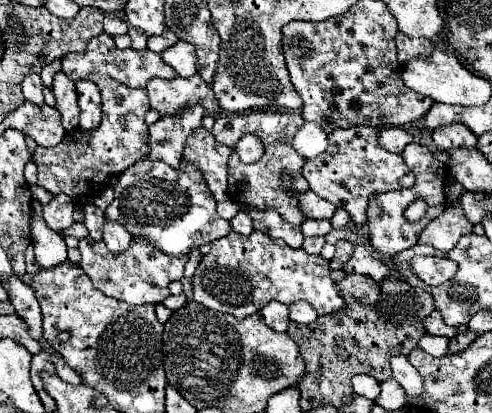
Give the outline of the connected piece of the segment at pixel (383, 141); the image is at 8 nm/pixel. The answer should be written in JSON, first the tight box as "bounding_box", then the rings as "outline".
{"bounding_box":[380,128,412,154],"outline":[[[382,128],[380,132],[380,146],[390,152],[400,154],[410,142],[412,142],[412,136],[402,128]]]}

